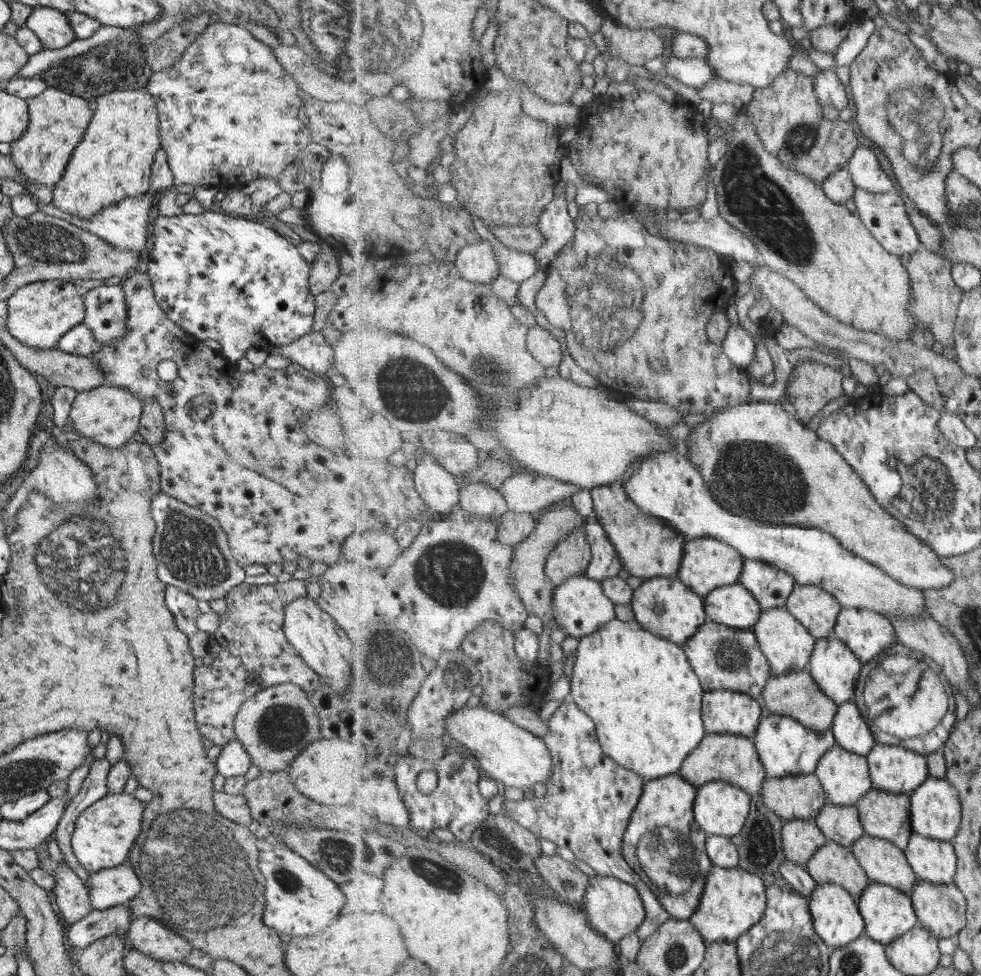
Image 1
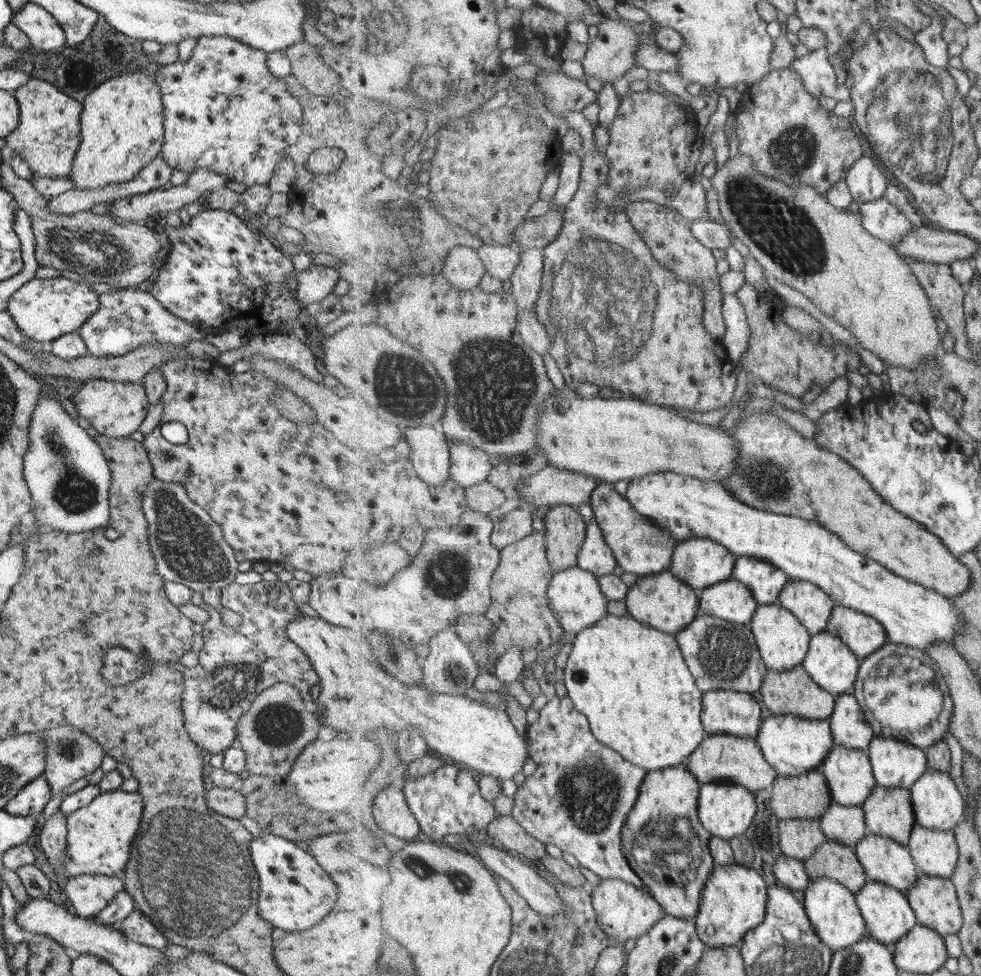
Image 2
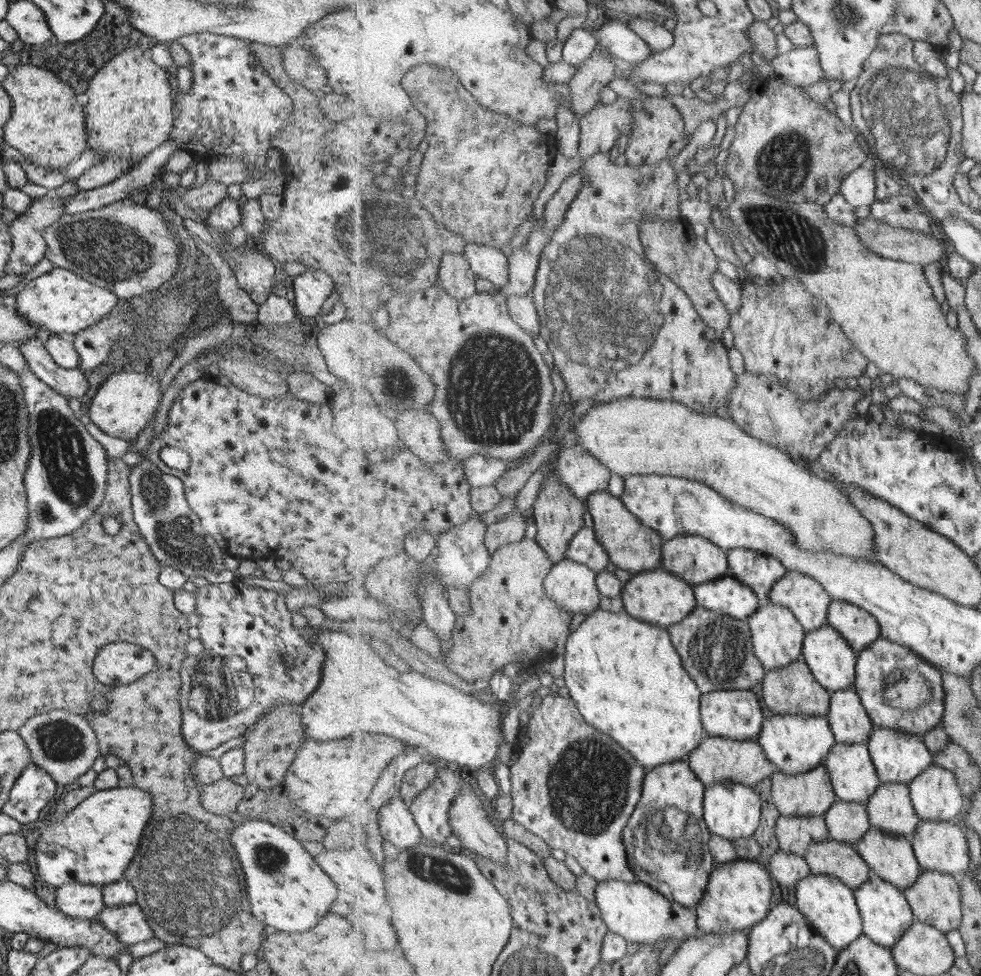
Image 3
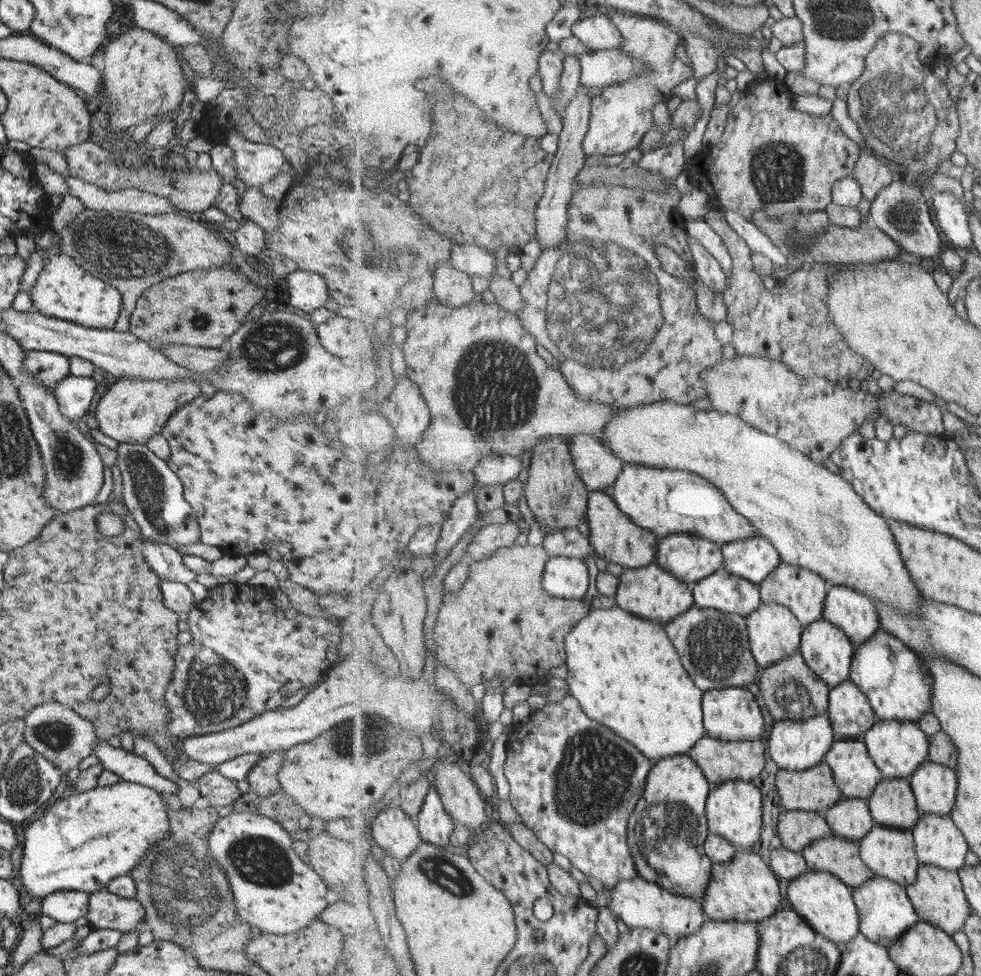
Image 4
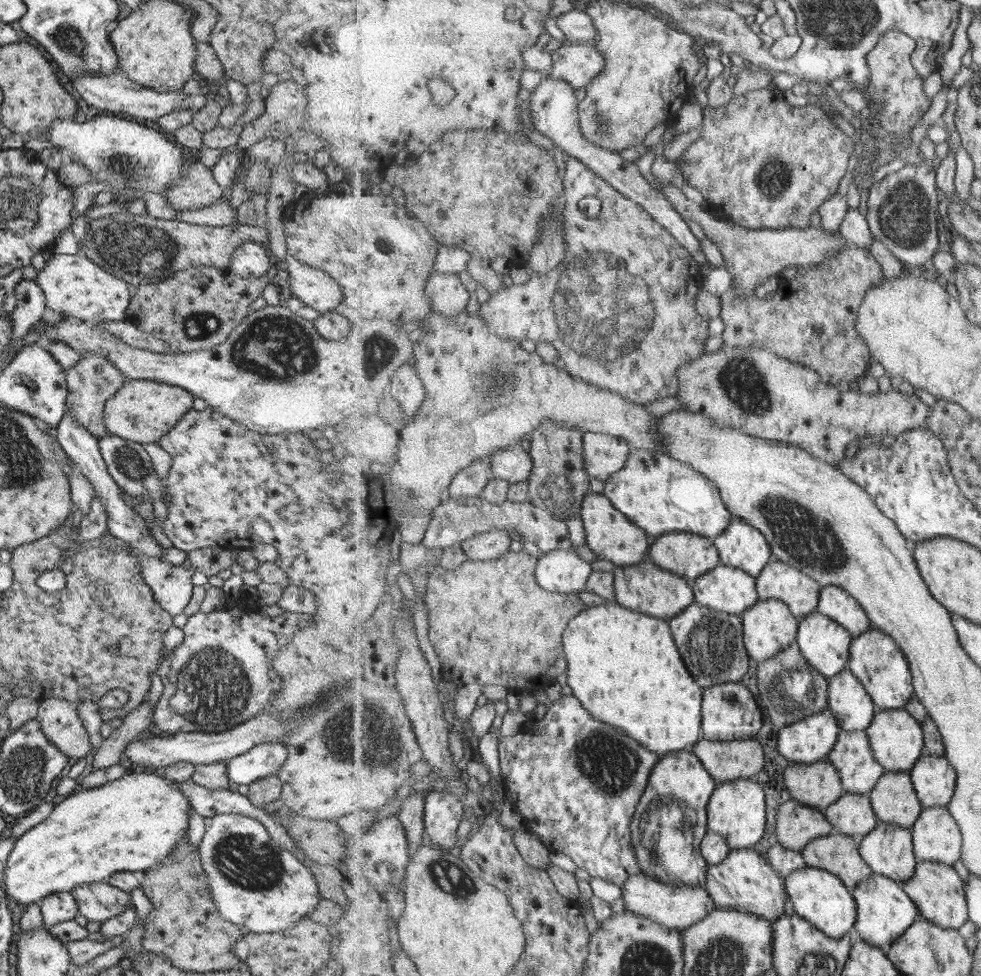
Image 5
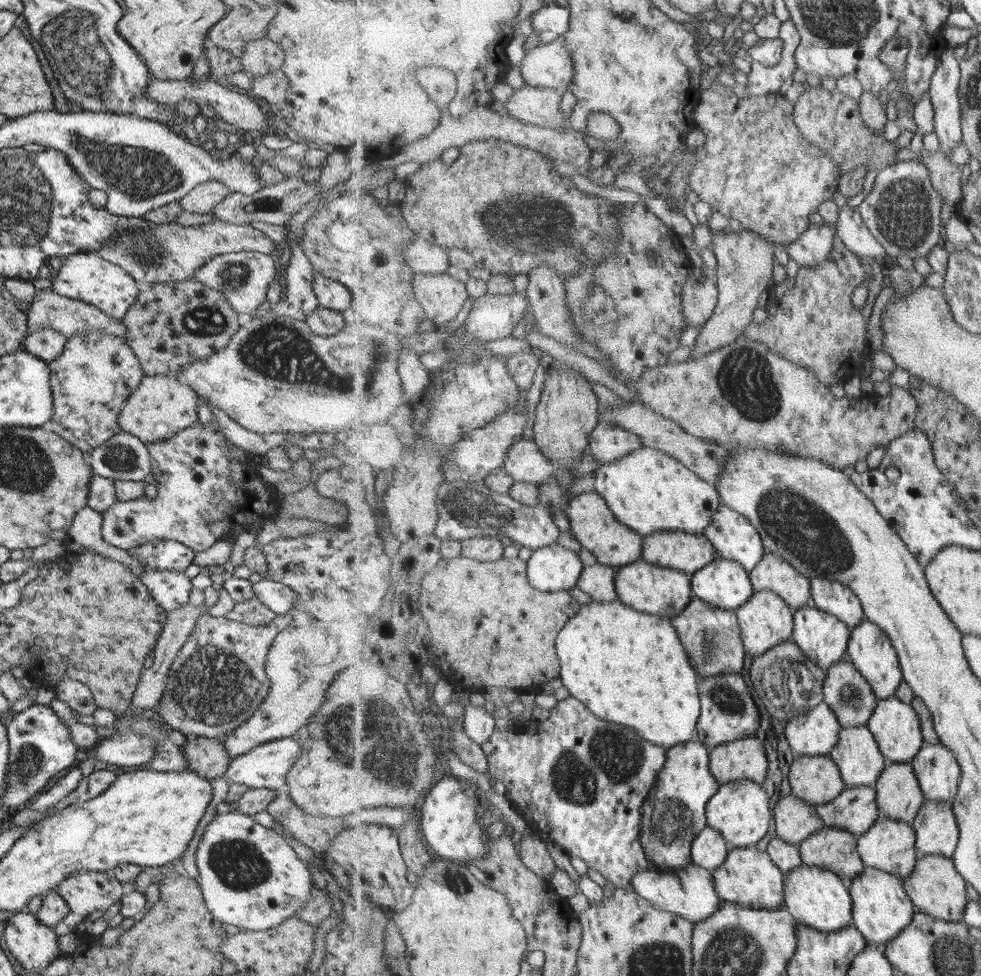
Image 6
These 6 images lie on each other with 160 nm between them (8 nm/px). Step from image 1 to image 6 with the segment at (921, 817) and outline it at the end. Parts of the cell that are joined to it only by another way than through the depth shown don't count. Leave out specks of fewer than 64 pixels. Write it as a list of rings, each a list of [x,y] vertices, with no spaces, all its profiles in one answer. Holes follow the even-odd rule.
[[[925,743],[911,764],[927,800],[953,801],[962,771],[949,748],[943,743]]]

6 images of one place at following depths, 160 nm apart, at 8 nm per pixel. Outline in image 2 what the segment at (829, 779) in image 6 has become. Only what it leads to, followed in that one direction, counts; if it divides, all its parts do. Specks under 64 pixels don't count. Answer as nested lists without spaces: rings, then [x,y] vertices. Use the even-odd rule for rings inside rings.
[[[820,769],[800,776],[779,775],[771,791],[772,807],[780,819],[819,819],[833,804],[828,780]]]

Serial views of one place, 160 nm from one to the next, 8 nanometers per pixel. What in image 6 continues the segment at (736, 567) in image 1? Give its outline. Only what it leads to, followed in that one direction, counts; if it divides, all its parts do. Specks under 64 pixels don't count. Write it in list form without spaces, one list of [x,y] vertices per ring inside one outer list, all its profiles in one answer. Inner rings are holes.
[[[660,531],[647,535],[642,560],[665,568],[675,568],[693,575],[717,557],[716,548],[703,534],[684,531]]]

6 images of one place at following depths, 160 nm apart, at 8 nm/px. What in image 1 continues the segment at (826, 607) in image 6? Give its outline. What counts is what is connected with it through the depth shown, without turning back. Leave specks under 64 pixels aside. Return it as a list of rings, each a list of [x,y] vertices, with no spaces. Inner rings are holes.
[[[843,609],[833,635],[844,641],[864,664],[881,652],[890,652],[897,642],[890,618],[871,609]]]

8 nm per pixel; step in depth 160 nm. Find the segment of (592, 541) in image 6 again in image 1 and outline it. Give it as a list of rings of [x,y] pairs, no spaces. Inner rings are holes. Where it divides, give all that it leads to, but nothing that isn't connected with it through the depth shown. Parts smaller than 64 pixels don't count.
[[[621,480],[590,491],[593,510],[599,522],[608,530],[608,535],[619,553],[624,569],[643,581],[655,577],[677,577],[687,540],[675,527],[665,525],[660,518],[641,510],[628,495]]]

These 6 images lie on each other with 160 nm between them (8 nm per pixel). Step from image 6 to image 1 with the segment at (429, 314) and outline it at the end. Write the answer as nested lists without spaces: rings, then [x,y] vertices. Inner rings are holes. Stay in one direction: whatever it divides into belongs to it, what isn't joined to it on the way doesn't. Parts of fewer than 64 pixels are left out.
[[[485,242],[473,243],[473,246],[461,247],[456,255],[456,266],[467,280],[476,283],[493,283],[501,274],[495,248]]]

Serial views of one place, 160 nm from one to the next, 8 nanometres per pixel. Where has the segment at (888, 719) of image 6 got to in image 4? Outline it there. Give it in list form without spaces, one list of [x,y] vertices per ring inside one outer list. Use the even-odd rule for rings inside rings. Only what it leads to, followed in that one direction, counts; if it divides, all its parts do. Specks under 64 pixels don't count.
[[[879,719],[862,739],[885,778],[909,779],[929,759],[930,736],[918,722]]]

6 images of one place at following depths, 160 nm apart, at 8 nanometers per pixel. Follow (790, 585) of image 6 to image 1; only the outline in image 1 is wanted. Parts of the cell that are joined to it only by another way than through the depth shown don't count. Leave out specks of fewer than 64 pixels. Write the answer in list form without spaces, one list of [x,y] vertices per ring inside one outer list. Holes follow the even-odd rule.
[[[796,583],[786,606],[817,640],[834,634],[838,617],[844,609],[833,593],[820,586],[799,583]]]

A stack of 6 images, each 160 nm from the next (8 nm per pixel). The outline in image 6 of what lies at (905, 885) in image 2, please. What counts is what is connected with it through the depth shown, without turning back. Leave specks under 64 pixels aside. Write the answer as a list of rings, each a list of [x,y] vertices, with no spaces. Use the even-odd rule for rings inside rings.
[[[880,815],[878,821],[865,833],[857,836],[858,851],[865,867],[878,868],[897,878],[911,876],[920,857],[916,847],[916,832],[912,823]]]

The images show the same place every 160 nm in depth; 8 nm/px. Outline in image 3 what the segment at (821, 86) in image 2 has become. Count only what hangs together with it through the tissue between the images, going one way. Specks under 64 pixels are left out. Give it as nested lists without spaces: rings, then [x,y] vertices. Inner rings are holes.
[[[813,46],[797,47],[780,54],[772,63],[773,70],[781,77],[791,80],[799,87],[809,88],[813,82],[821,82],[826,78],[826,72],[821,68],[818,48]]]

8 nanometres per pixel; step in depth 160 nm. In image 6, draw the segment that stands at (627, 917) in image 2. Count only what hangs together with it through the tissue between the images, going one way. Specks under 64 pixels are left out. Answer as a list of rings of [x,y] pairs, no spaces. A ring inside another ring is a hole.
[[[694,863],[684,868],[670,870],[652,867],[650,870],[637,873],[632,878],[632,885],[637,894],[649,900],[653,907],[683,916],[695,924],[718,912],[723,903],[714,884],[712,871]]]

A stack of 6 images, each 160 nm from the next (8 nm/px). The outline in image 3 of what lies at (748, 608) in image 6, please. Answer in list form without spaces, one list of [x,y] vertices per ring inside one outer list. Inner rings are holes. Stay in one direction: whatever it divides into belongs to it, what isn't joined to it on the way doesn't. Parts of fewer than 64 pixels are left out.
[[[771,602],[762,603],[748,621],[756,656],[769,671],[789,667],[792,663],[802,660],[806,630],[790,608]]]

